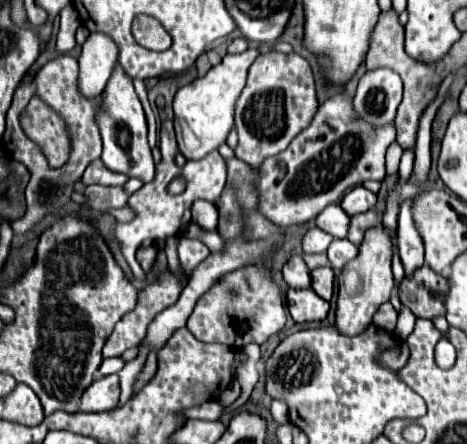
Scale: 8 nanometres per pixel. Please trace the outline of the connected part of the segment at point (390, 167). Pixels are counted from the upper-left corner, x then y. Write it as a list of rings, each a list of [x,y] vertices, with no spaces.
[[[394,142],[388,152],[386,152],[386,174],[396,174],[398,172],[398,164],[400,164],[400,158],[402,158],[402,148]]]

